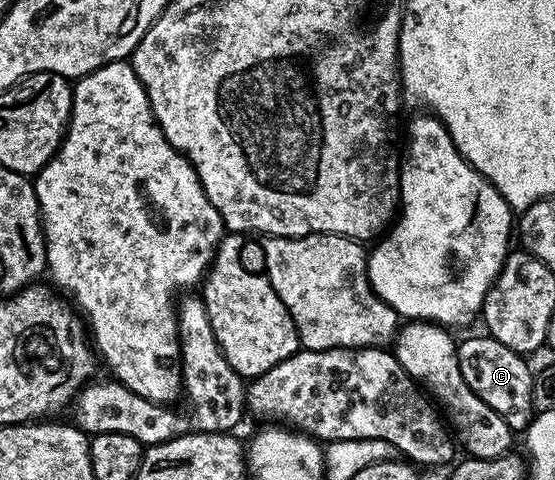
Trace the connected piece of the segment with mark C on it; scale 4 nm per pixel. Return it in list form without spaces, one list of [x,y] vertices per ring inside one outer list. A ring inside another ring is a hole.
[[[489,334],[474,335],[457,344],[458,364],[464,381],[468,381],[468,389],[484,401],[510,426],[511,432],[522,433],[530,426],[536,412],[532,401],[532,385],[535,372],[525,363],[519,352],[508,349],[508,345],[500,345],[500,341],[491,339]]]

